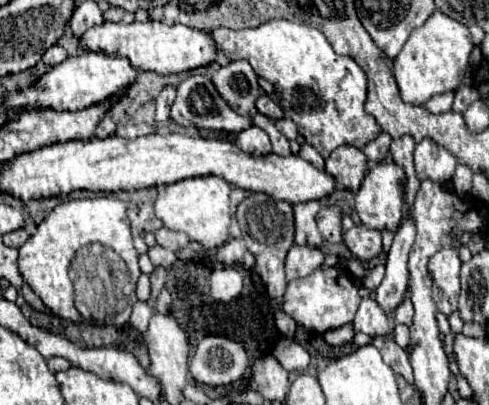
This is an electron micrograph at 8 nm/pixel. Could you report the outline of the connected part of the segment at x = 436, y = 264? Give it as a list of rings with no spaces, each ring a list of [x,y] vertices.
[[[445,248],[445,252],[437,252],[437,256],[433,256],[433,264],[429,264],[429,268],[433,268],[433,280],[437,280],[433,286],[437,310],[445,316],[451,316],[457,310],[457,298],[461,290],[461,260],[453,248]]]

